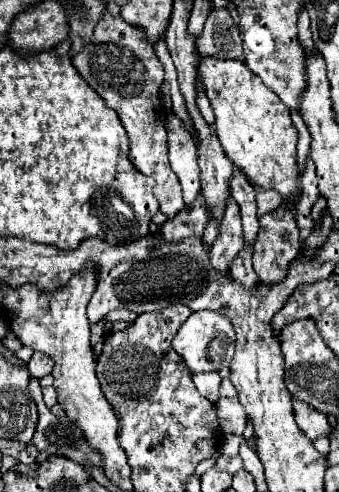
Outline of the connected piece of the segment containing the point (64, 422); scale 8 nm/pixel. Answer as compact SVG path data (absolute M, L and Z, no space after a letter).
M30 377L28 391L36 401L38 409L38 427L32 437L32 443L38 451L46 451L52 455L68 457L80 465L98 465L102 467L100 455L88 447L82 431L68 417L54 417L46 403L42 401L42 389L36 377Z

